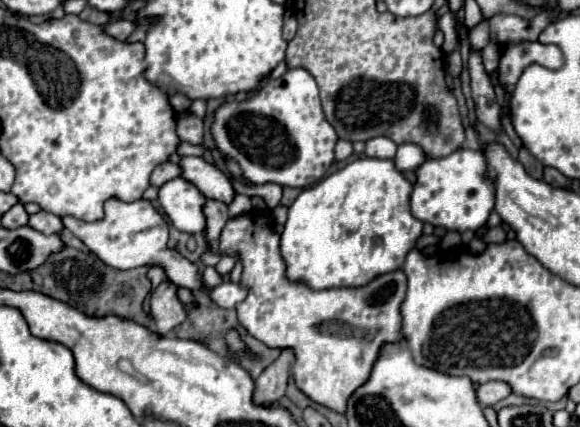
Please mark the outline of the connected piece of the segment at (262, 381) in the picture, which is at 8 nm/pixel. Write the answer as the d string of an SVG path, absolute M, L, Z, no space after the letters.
M283 349L279 359L273 361L255 381L255 393L253 403L263 407L273 407L279 403L279 399L285 395L287 389L287 375L289 367L293 365L293 351Z

